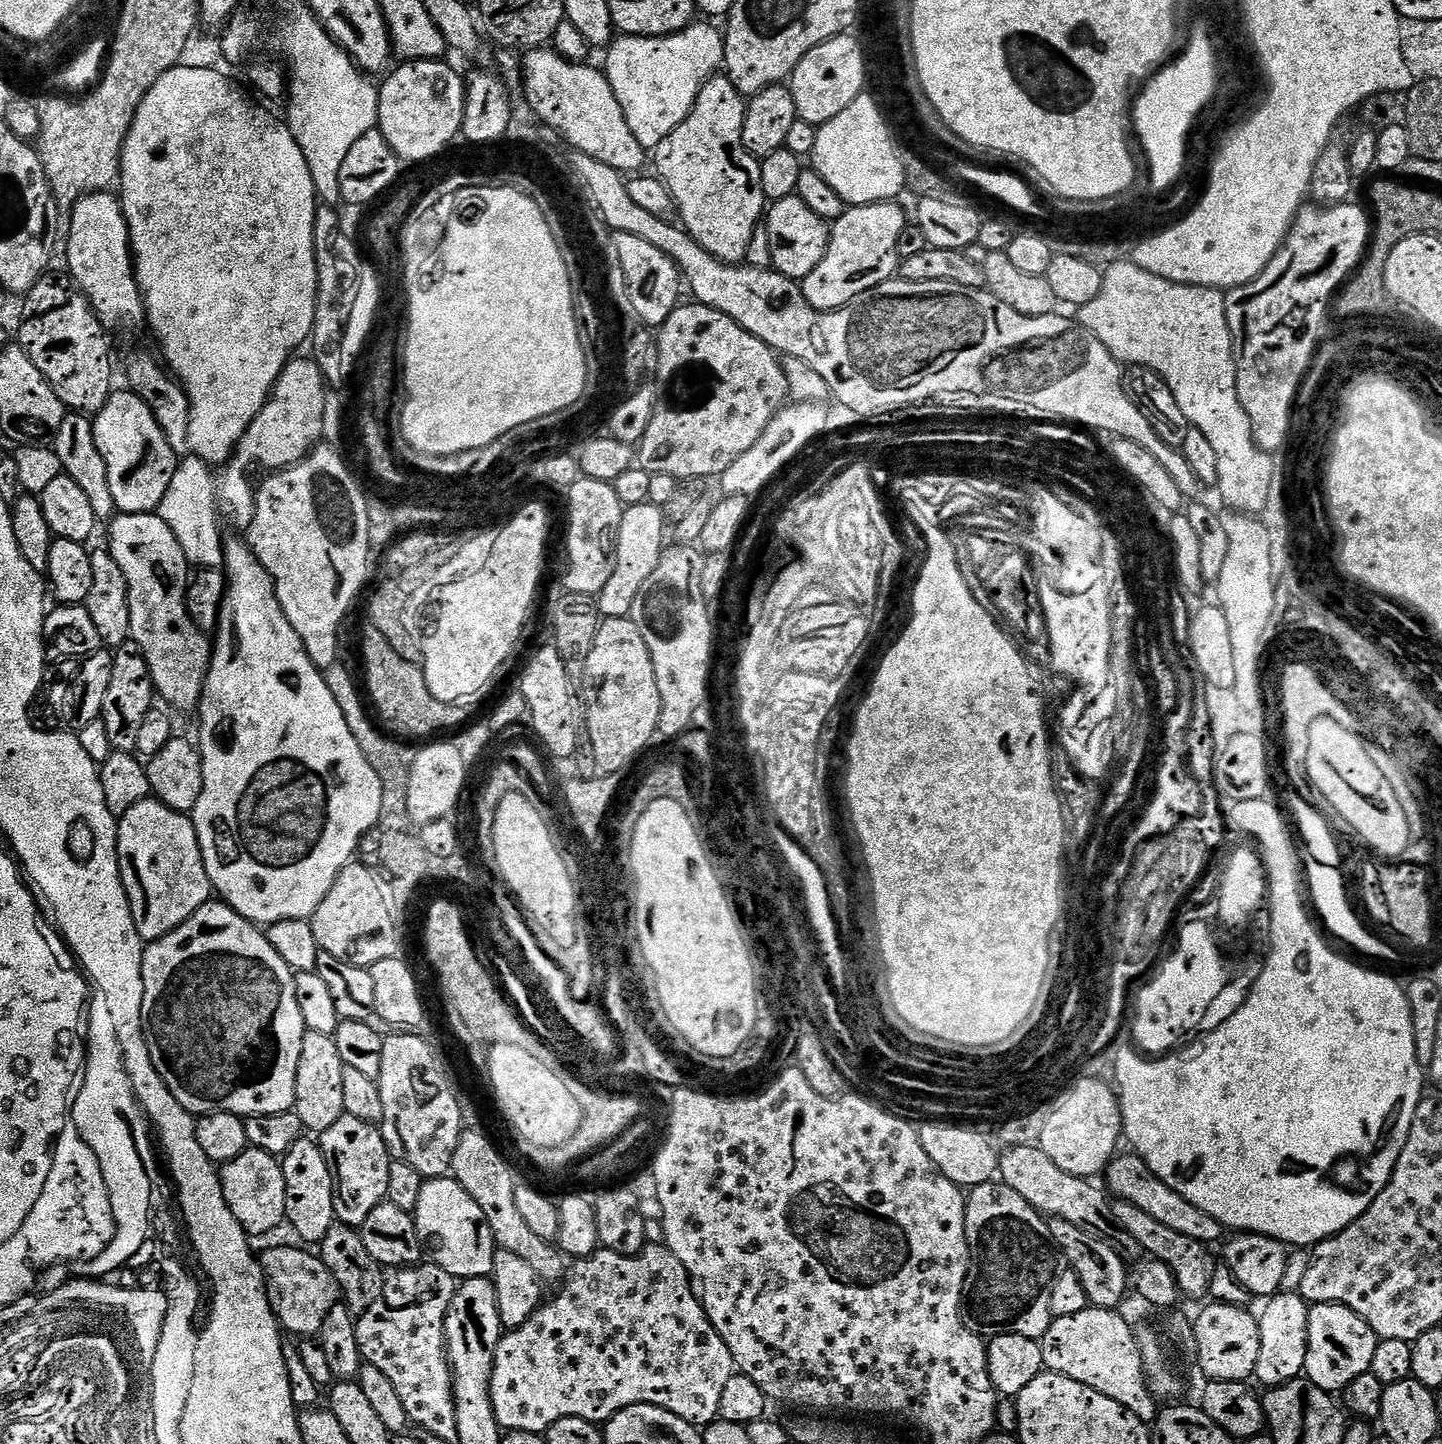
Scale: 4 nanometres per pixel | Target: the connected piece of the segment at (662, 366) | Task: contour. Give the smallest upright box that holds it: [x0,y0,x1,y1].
[638,302,789,481]

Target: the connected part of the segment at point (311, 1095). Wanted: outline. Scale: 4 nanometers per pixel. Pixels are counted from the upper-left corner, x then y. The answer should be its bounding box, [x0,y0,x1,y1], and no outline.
[296,1031,346,1134]

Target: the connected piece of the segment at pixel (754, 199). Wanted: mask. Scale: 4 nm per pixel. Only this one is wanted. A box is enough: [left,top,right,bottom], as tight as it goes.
[654,74,766,265]

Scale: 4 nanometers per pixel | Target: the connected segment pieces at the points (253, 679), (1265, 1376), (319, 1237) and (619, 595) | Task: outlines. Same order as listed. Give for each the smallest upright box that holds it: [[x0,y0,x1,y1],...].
[[190,539,384,926],[1255,1291,1309,1386],[282,1138,337,1246],[598,503,666,617]]

